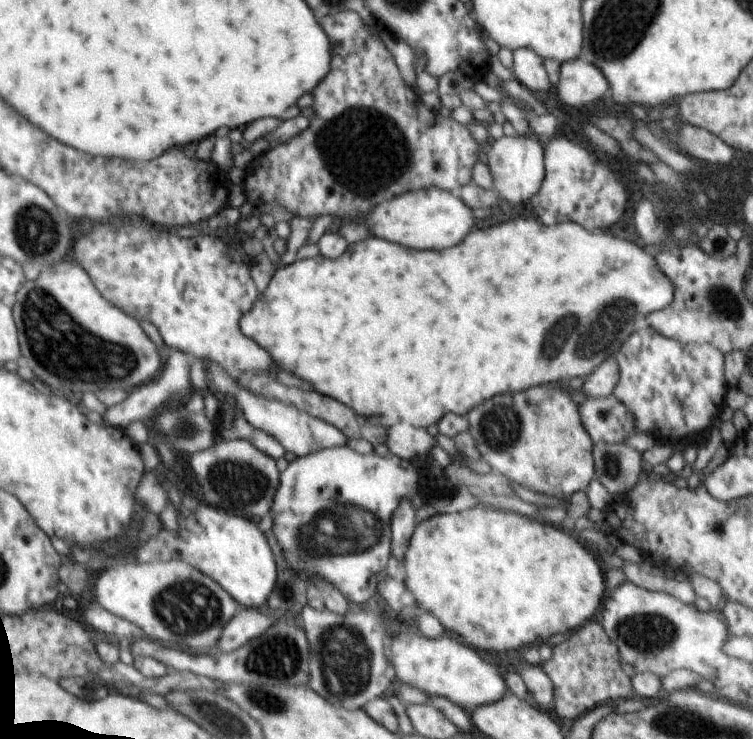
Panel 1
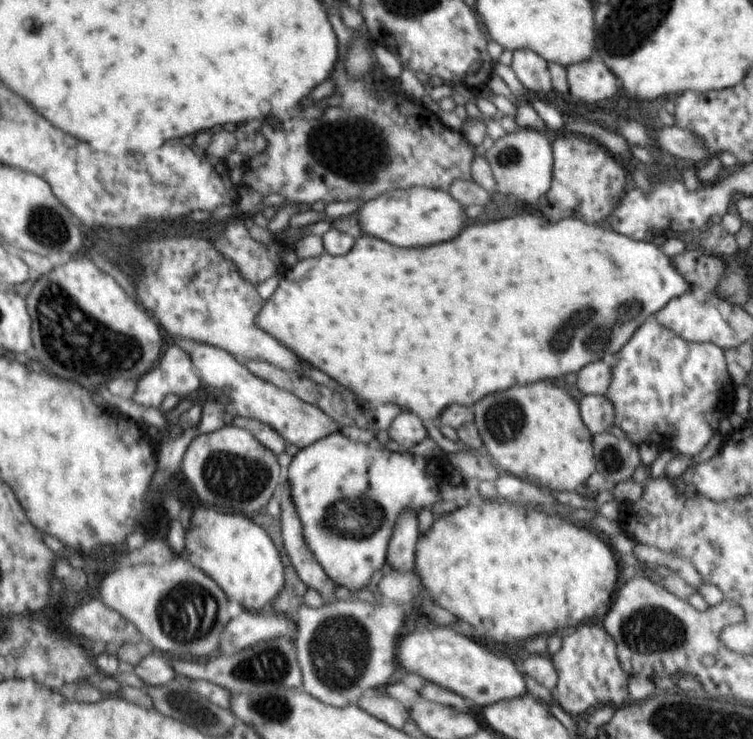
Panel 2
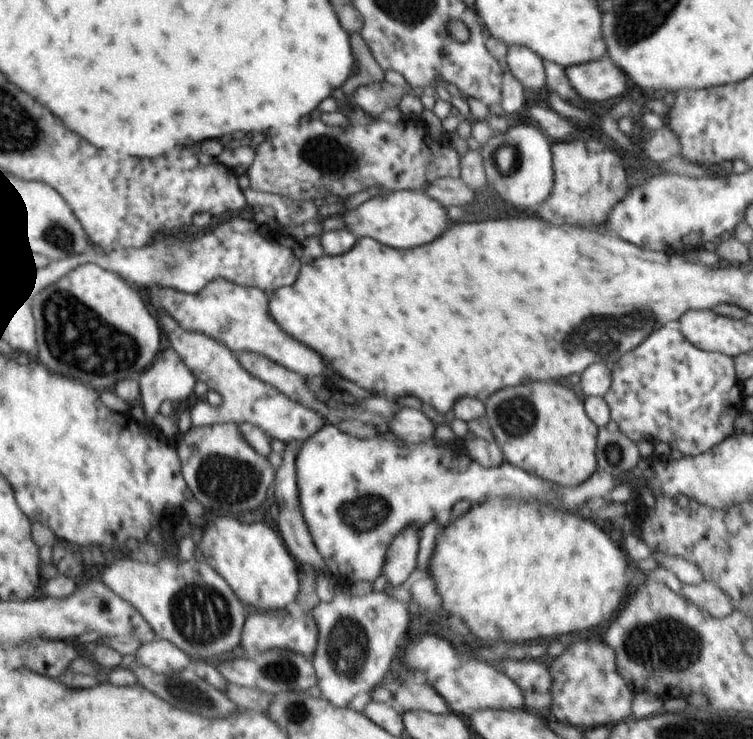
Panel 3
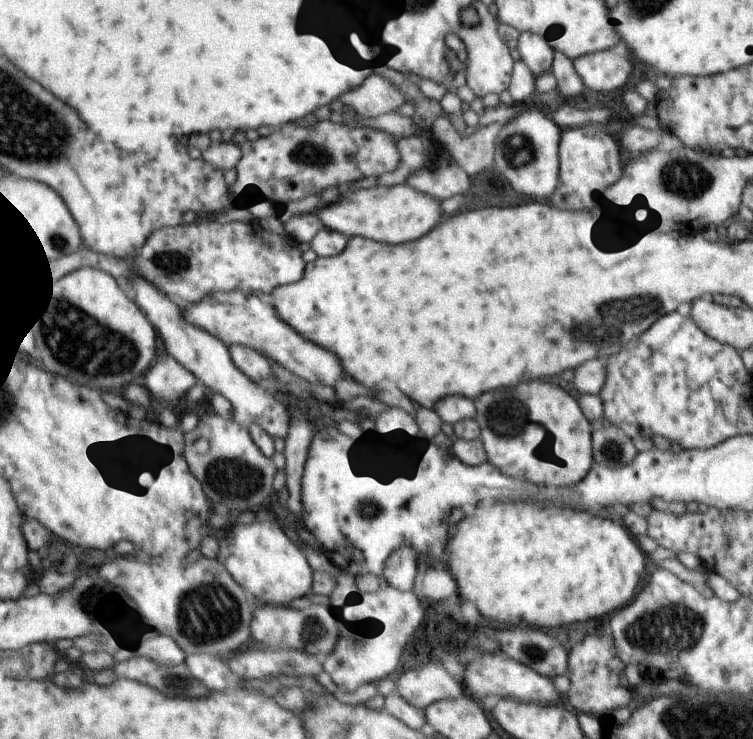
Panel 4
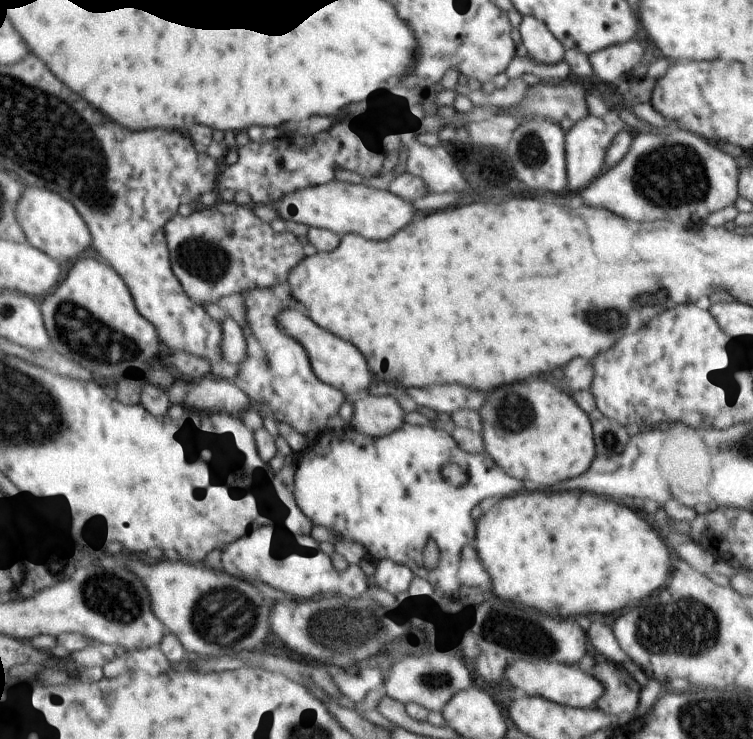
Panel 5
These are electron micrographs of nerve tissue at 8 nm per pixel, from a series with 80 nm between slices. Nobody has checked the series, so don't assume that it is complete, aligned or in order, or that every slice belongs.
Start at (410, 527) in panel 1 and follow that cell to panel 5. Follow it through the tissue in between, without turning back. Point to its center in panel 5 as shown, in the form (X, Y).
(396, 578)

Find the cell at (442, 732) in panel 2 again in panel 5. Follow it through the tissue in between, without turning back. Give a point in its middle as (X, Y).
(472, 713)

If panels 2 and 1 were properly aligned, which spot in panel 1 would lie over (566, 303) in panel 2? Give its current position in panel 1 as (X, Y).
(567, 303)

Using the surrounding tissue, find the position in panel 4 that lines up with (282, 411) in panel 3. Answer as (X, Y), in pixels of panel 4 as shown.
(285, 415)

